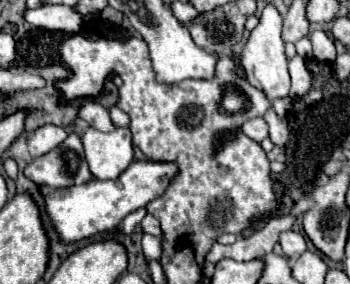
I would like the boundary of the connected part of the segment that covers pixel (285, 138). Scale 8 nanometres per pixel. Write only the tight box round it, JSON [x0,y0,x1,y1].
[264,108,290,147]

